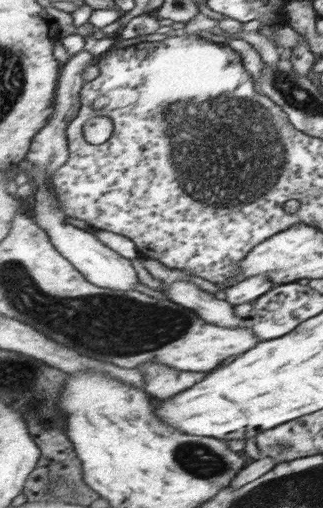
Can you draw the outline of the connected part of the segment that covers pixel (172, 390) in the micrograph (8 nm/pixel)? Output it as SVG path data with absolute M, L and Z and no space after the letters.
M146 363L140 365L140 371L146 377L146 389L158 399L172 399L174 395L194 387L196 383L204 381L208 373L192 373L172 369L162 363Z

